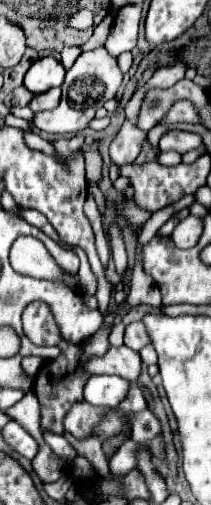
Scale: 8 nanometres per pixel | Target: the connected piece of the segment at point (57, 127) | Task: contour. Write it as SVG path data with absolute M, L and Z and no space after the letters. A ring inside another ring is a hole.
M97 47L93 51L85 51L77 61L75 65L67 71L65 75L65 81L61 85L63 89L63 99L61 99L61 105L57 109L51 109L51 111L41 111L41 113L35 113L31 123L45 131L45 133L55 133L55 135L77 135L79 131L87 129L89 121L95 117L95 111L99 107L103 107L105 101L109 101L111 97L115 97L119 85L121 85L121 79L123 79L123 73L121 69L117 67L117 59L111 57L105 47Z

